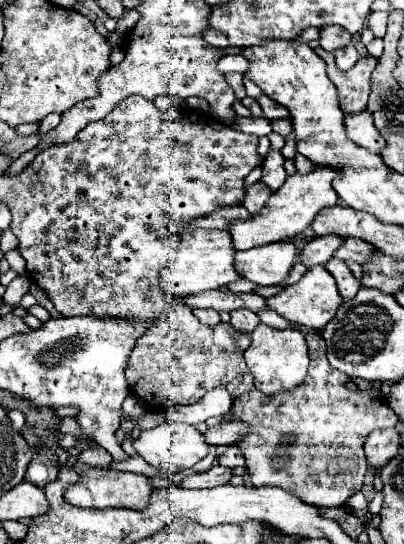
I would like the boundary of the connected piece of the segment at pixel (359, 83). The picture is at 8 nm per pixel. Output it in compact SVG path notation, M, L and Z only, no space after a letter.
M317 48L315 50L319 54L319 58L325 60L327 64L327 74L329 80L335 84L337 92L339 92L339 102L341 102L341 110L343 112L359 112L367 108L367 98L369 98L369 88L371 88L371 75L375 70L377 60L367 54L359 57L355 68L341 72L335 66L335 58L331 52Z

